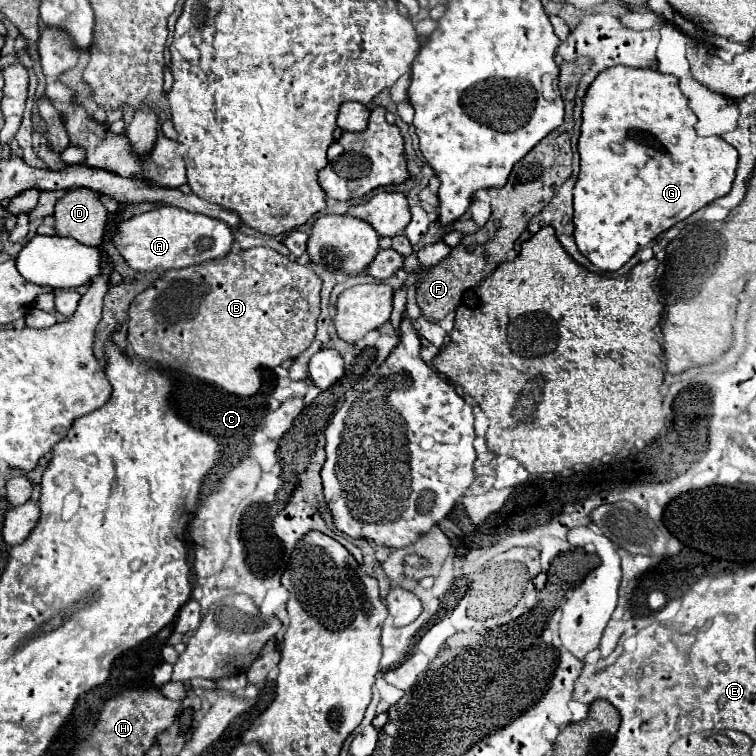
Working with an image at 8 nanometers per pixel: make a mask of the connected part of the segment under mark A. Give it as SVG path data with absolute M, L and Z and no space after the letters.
M162 206L126 220L118 228L118 236L114 238L116 250L124 256L128 266L138 272L186 268L192 264L200 264L204 260L220 258L230 252L232 242L234 236L228 224L204 214L180 210L176 206Z

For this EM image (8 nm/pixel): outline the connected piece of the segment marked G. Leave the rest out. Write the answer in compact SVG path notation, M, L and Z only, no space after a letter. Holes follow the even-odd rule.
M616 66L616 68L608 68L604 72L600 72L596 76L596 80L590 84L586 98L584 98L584 110L582 110L582 134L578 140L578 152L580 152L580 176L574 188L574 240L578 250L602 272L612 272L618 270L620 266L624 266L640 248L644 248L650 240L654 240L658 234L666 232L668 228L672 228L676 222L688 218L690 214L694 214L696 210L704 208L706 204L710 204L716 198L722 198L724 194L730 192L732 180L734 180L734 172L736 172L736 164L738 164L738 152L736 148L732 148L730 144L726 144L720 136L698 136L694 130L696 124L696 114L688 108L686 104L686 96L680 92L678 86L678 78L670 76L670 74L662 74L658 70L638 70L638 68L624 68L624 66ZM612 142L620 142L626 146L626 152L622 156L612 154L610 144Z

